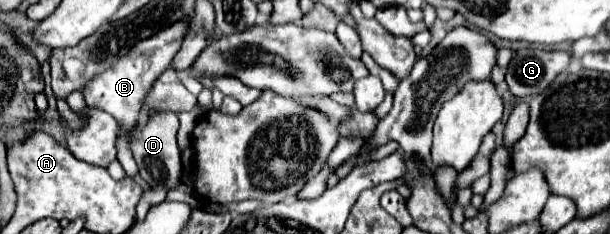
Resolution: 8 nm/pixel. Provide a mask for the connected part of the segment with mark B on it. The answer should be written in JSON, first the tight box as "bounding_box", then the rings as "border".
{"bounding_box":[83,19,189,133],"border":[[[189,19],[185,21],[179,21],[167,29],[163,29],[161,33],[149,37],[149,39],[143,39],[139,41],[137,45],[133,45],[129,49],[129,53],[125,57],[121,57],[113,69],[107,69],[107,71],[101,71],[97,73],[97,77],[93,77],[83,89],[83,99],[89,107],[99,107],[107,113],[113,113],[113,117],[121,123],[121,129],[125,133],[129,133],[137,119],[139,119],[139,109],[151,89],[151,85],[155,83],[155,79],[171,65],[171,59],[175,57],[175,53],[179,51],[181,47],[181,41],[187,33],[187,23]]]}

